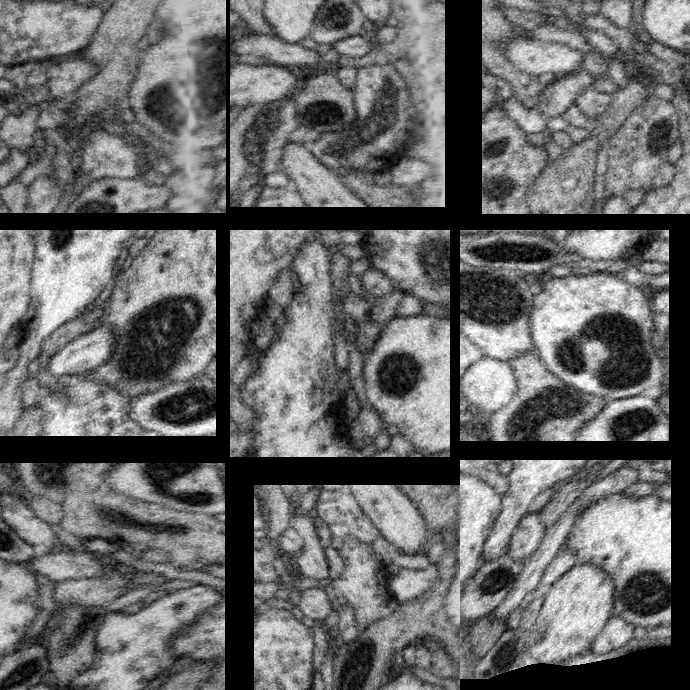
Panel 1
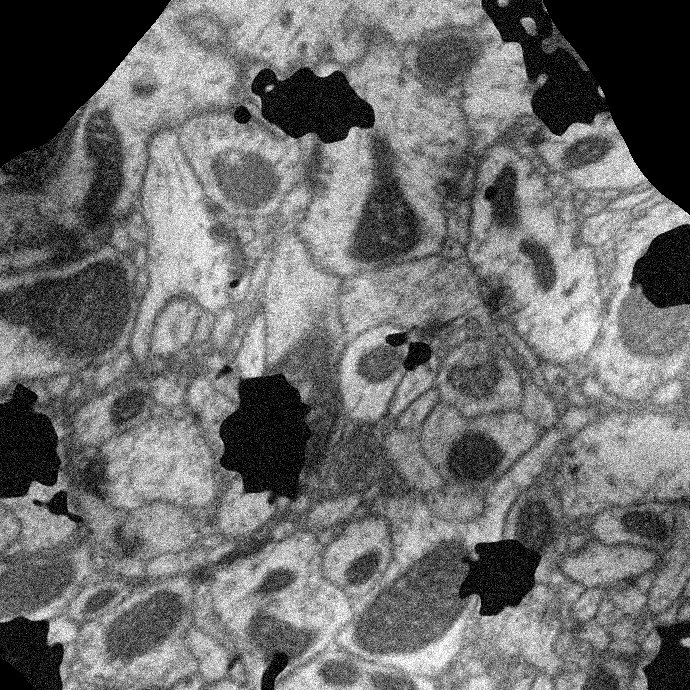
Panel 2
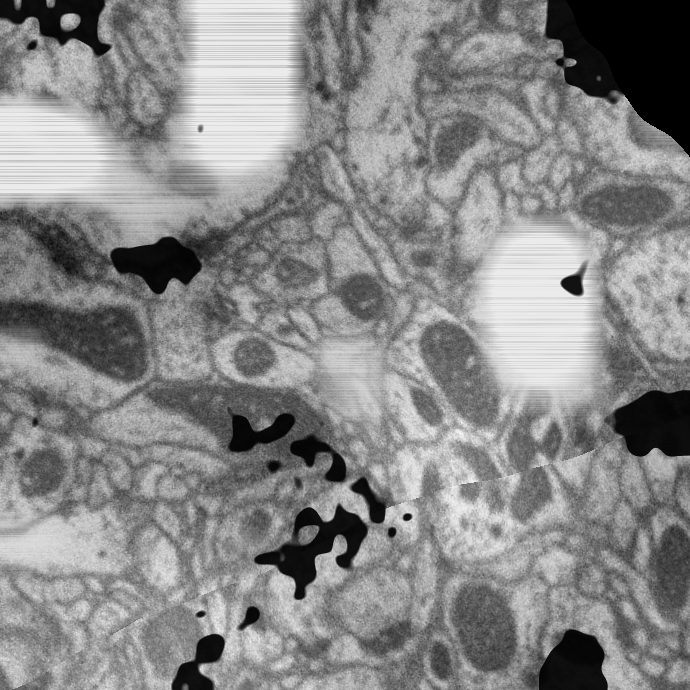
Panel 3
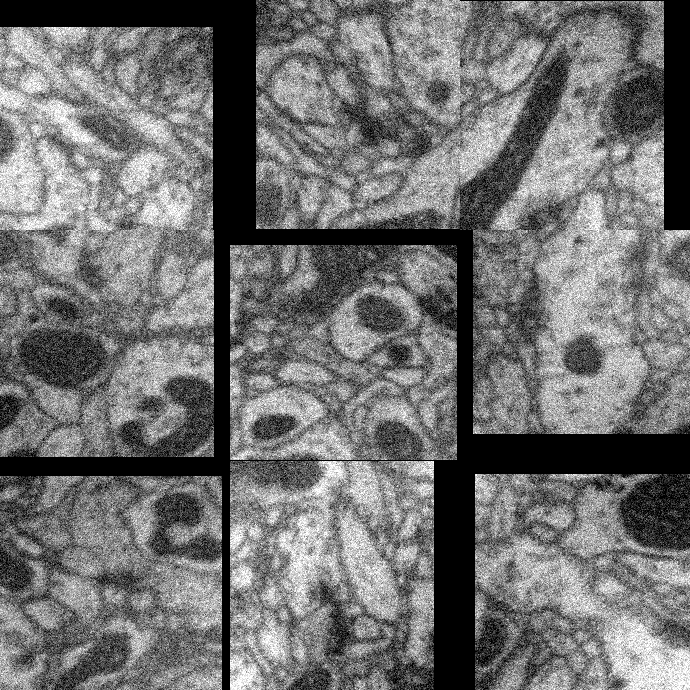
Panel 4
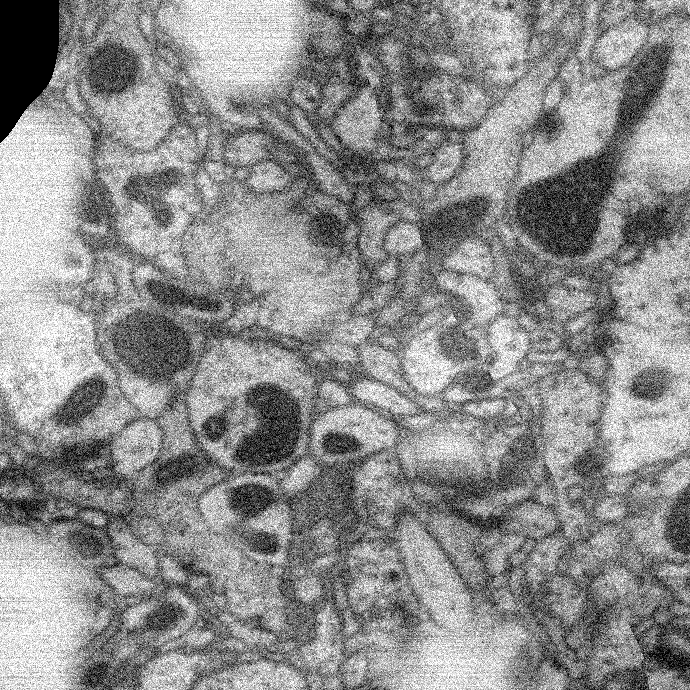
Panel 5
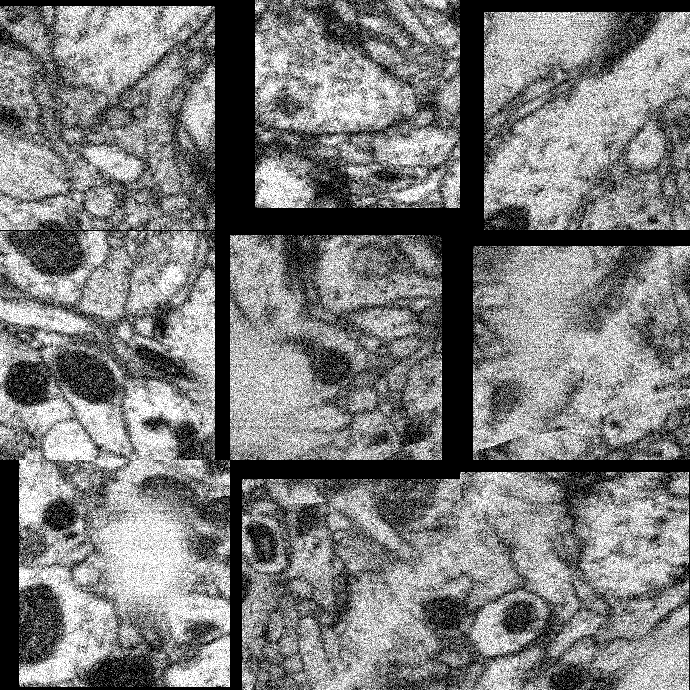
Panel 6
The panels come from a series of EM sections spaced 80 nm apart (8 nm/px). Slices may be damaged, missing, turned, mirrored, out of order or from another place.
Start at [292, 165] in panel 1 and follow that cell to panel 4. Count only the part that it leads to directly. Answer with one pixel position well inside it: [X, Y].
[373, 583]

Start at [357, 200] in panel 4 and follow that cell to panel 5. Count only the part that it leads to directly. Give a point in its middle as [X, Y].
[446, 160]

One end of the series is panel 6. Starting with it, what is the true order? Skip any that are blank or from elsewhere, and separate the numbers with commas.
6, 1, 5, 4, 3, 2

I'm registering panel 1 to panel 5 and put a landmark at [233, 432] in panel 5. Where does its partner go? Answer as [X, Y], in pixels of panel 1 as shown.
[584, 365]

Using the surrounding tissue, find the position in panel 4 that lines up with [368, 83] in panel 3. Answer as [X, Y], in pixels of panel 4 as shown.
[597, 587]

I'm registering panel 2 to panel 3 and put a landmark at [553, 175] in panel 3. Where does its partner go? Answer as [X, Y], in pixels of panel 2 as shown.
[629, 622]

